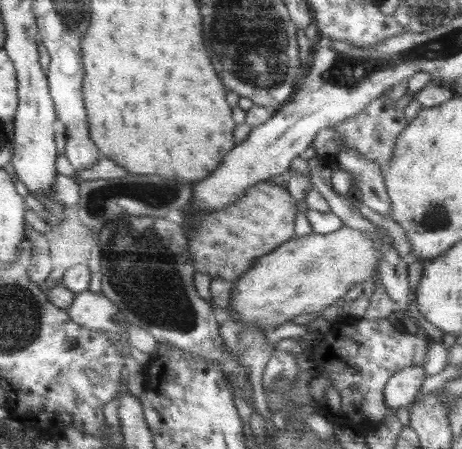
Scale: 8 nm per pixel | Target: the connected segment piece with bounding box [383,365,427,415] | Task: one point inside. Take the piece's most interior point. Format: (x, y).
(401, 389)

